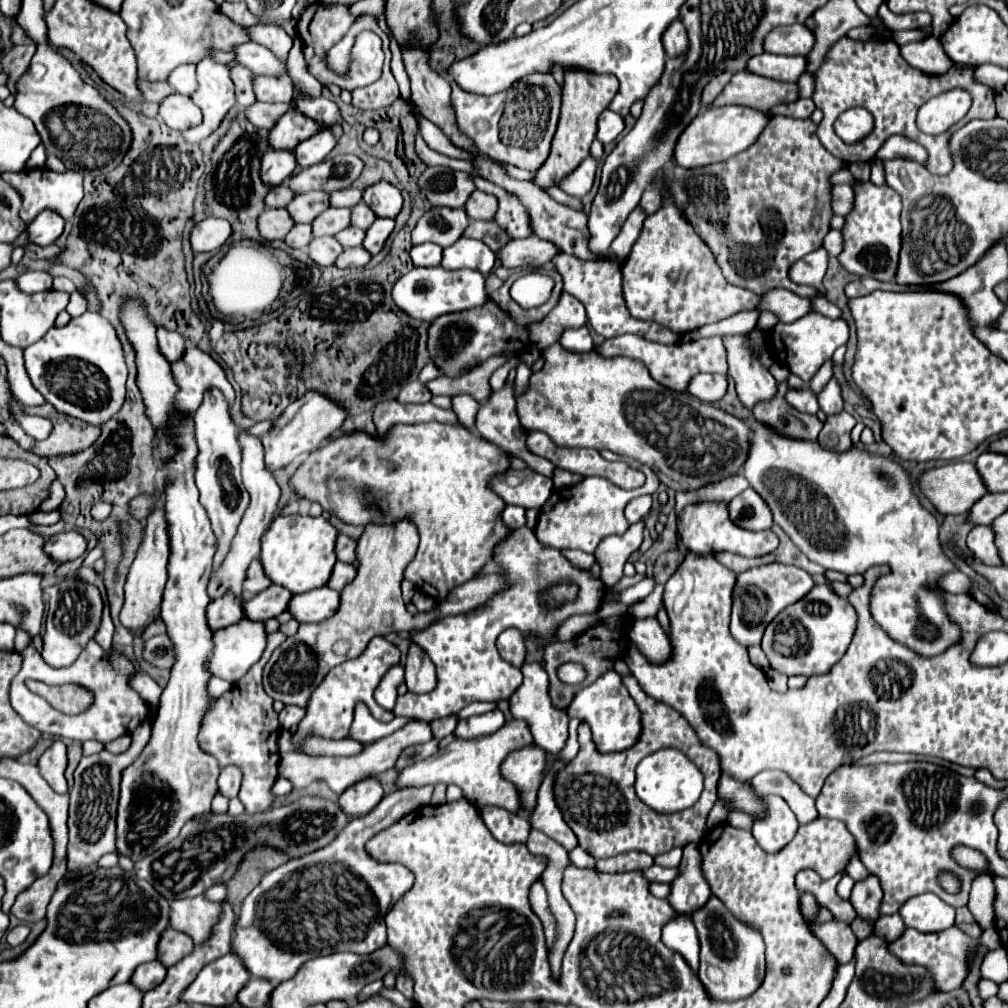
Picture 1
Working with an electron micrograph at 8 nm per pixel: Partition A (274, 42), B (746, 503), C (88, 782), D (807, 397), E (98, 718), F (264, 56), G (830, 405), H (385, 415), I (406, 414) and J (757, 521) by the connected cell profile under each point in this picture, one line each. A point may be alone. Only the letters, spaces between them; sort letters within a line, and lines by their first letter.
A
B J
C
D
E
F
G
H I

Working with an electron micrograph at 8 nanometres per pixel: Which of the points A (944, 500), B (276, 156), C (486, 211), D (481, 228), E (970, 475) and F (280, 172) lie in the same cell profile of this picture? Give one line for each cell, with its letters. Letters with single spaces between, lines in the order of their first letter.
A E
B F
C
D

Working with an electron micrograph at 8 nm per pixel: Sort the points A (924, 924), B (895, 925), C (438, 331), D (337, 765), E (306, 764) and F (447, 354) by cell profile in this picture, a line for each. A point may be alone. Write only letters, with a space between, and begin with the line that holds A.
A
B
C F
D E

